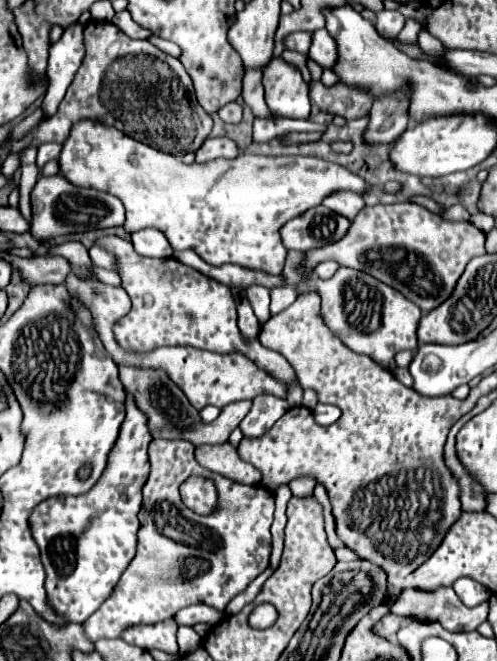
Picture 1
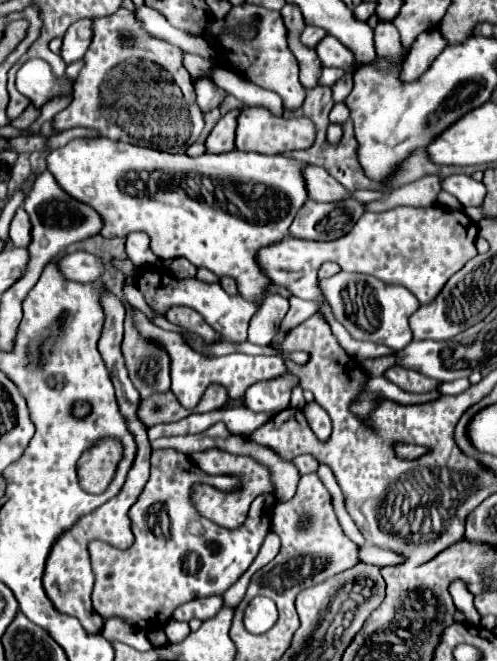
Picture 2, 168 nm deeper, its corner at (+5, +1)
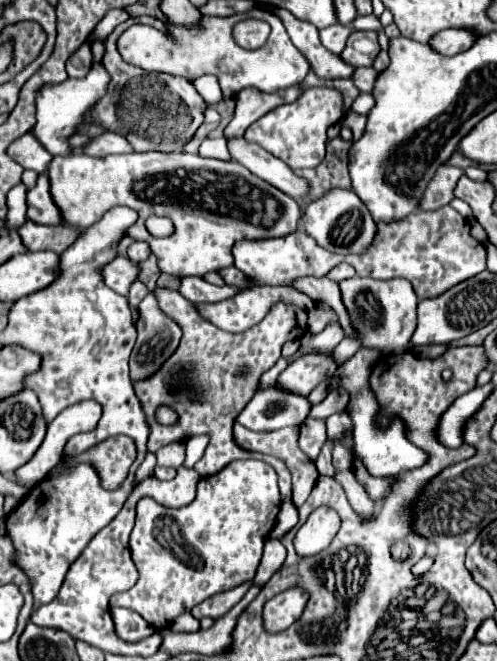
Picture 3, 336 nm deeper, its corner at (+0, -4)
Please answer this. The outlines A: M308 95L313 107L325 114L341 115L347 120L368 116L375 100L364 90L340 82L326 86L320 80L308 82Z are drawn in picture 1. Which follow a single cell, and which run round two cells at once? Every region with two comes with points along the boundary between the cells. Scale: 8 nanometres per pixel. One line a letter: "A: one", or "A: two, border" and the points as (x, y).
A: one

